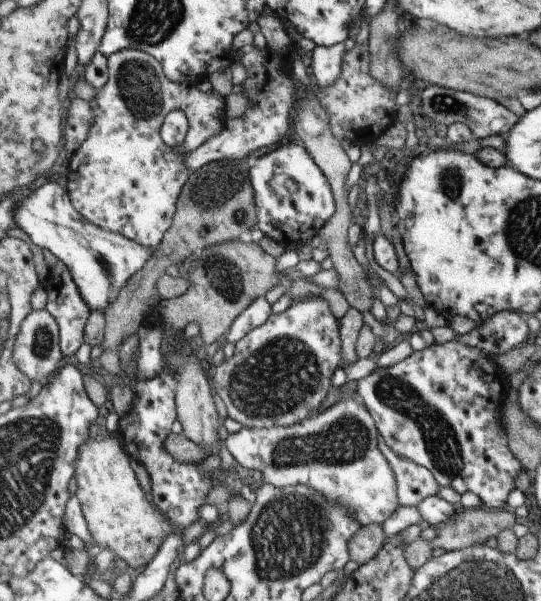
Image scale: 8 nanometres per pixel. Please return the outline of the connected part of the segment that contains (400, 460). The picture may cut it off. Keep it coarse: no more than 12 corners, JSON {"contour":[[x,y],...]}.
{"contour":[[378,433],[400,505],[417,506],[442,486],[425,466],[397,455]]}

